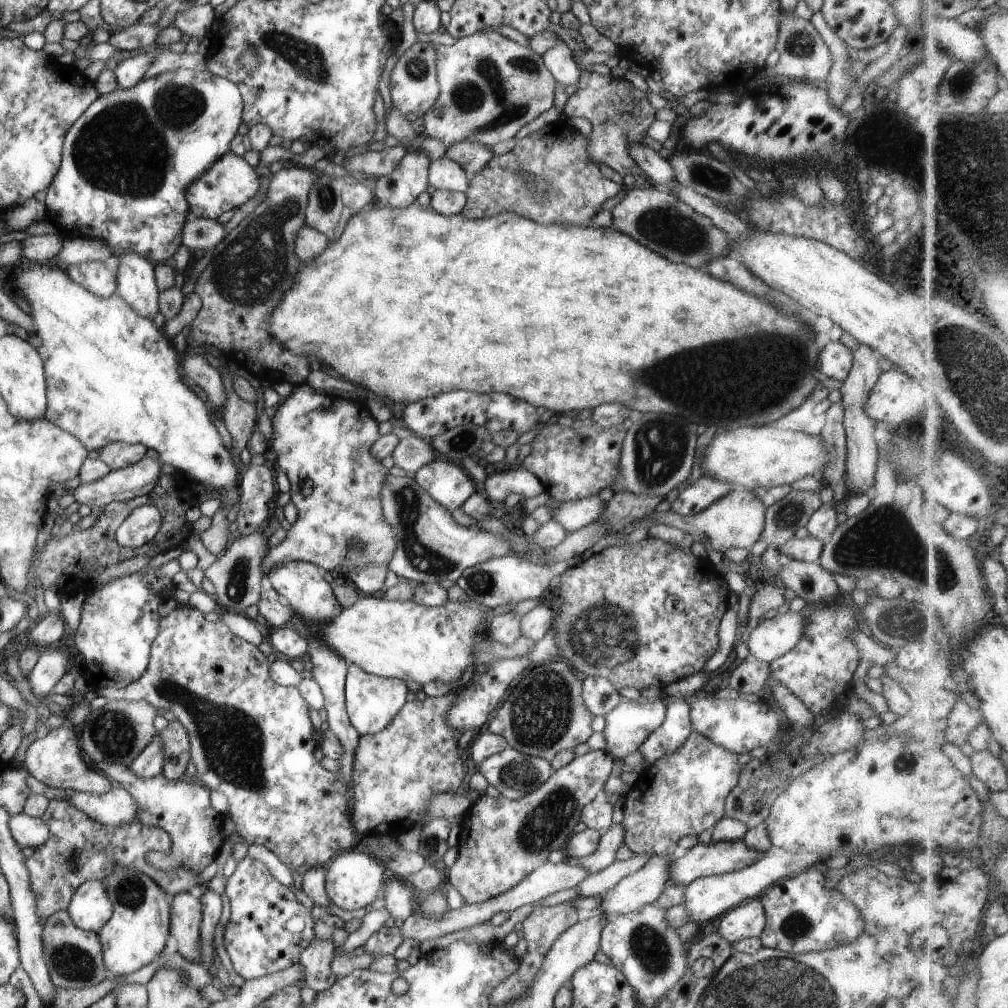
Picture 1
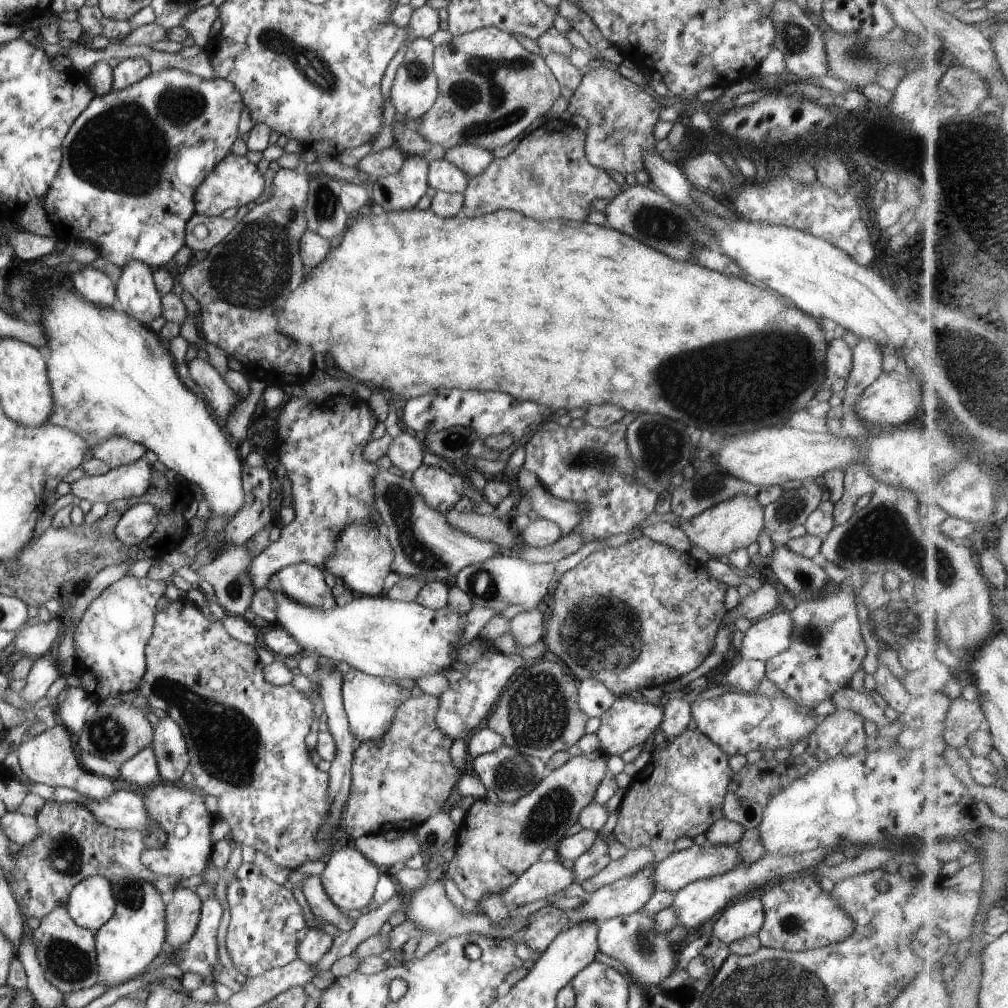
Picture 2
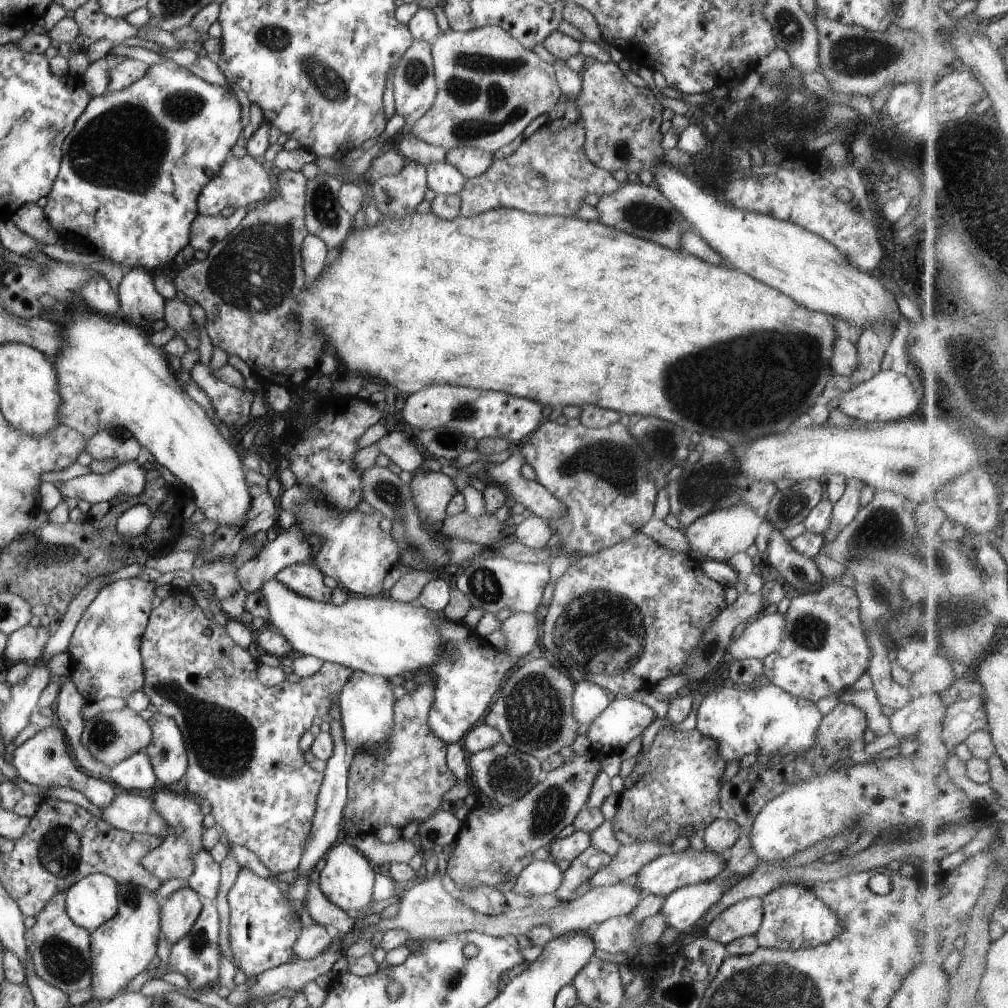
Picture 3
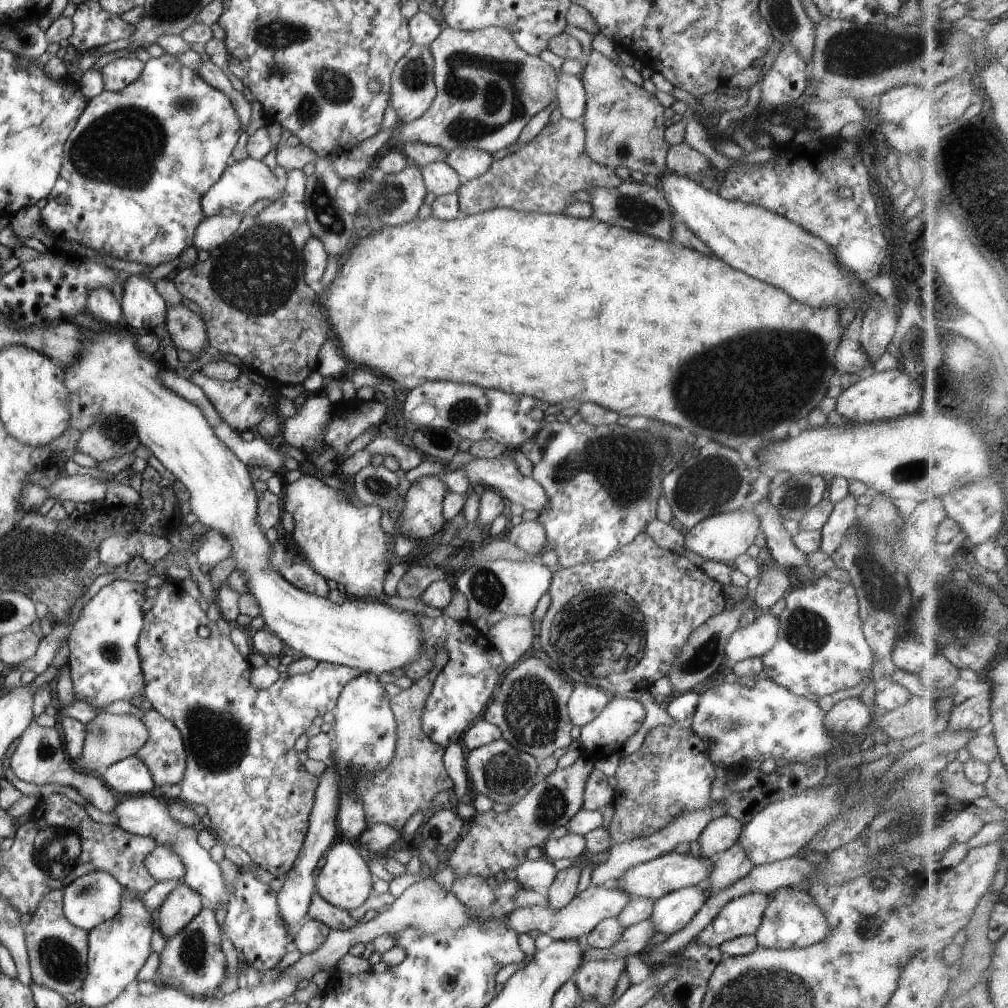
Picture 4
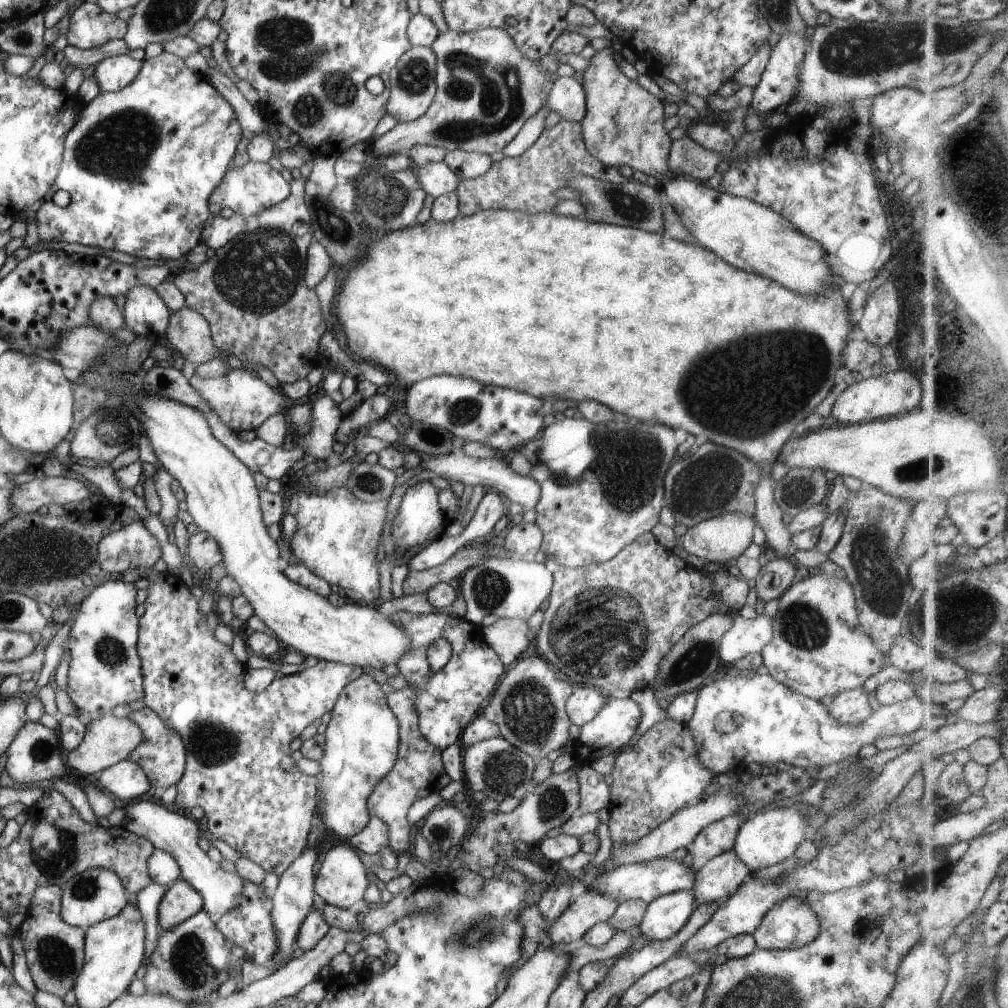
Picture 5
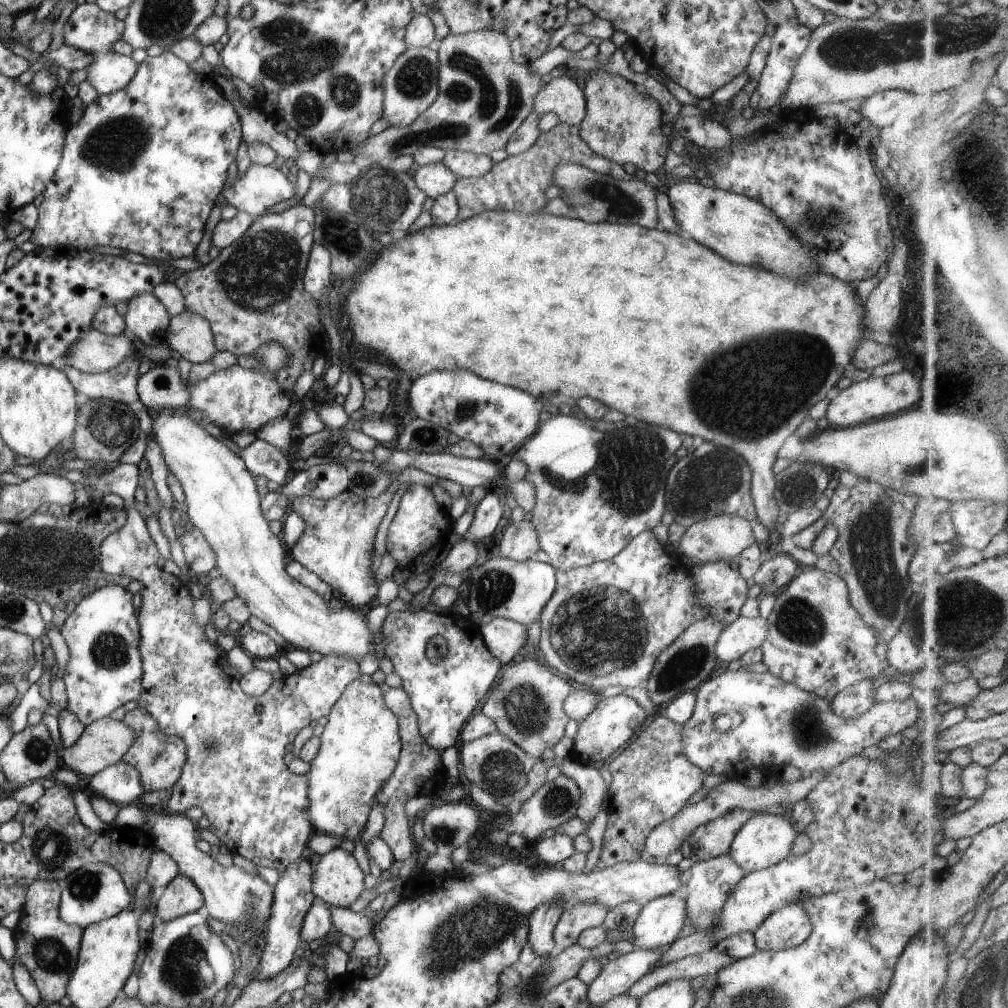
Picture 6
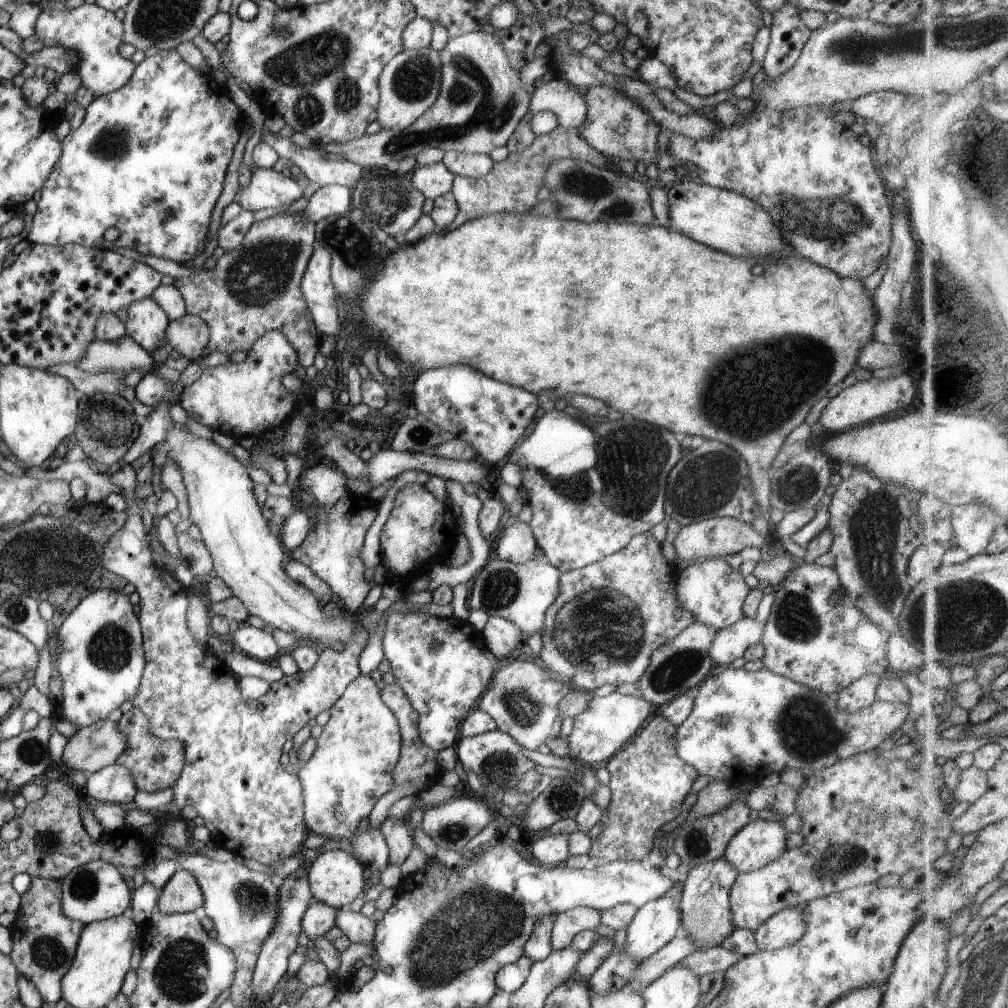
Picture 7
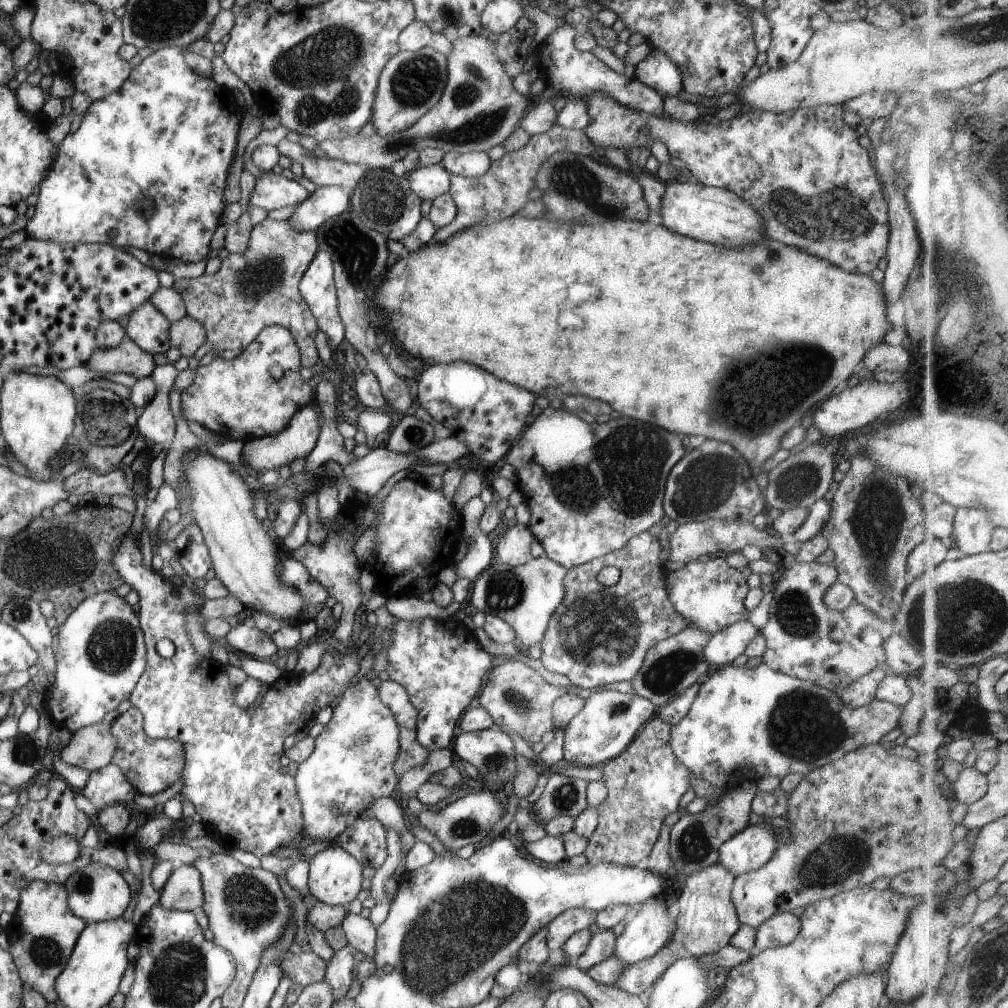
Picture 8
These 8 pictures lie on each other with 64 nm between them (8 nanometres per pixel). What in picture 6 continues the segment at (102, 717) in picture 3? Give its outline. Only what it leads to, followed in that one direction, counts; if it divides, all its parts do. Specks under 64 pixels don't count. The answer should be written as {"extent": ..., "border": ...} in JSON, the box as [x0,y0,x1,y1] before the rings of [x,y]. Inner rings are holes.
{"extent":[61,715,135,777],"border":[[[108,715],[86,725],[79,739],[72,746],[61,750],[62,766],[72,771],[76,770],[78,774],[93,777],[107,766],[120,761],[134,741],[135,730],[132,730],[124,721],[112,719]]]}

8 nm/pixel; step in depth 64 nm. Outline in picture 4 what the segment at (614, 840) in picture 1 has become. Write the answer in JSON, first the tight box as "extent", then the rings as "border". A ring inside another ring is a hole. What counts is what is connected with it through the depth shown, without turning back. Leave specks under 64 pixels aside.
{"extent":[546,851,608,909],"border":[[[608,851],[596,853],[595,855],[584,852],[579,855],[577,862],[573,866],[559,870],[546,896],[549,902],[546,906],[554,907],[555,909],[566,906],[577,895],[576,887],[582,870],[590,865],[593,868],[597,867],[608,859]]]}

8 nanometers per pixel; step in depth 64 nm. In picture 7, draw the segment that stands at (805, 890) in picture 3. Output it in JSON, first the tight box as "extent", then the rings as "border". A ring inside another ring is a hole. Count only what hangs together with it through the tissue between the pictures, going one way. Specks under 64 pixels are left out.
{"extent":[755,907,807,950],"border":[[[800,907],[780,909],[768,917],[756,930],[755,939],[759,950],[773,950],[792,946],[804,936],[807,924]]]}

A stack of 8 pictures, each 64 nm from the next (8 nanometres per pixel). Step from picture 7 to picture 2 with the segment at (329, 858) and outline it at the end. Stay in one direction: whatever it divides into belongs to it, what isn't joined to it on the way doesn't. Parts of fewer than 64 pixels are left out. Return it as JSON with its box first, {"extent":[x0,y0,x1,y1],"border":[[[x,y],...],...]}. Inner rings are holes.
{"extent":[321,843,385,914],"border":[[[352,843],[332,851],[330,860],[322,872],[321,879],[329,899],[345,914],[360,910],[373,900],[375,888],[385,870],[364,856]]]}

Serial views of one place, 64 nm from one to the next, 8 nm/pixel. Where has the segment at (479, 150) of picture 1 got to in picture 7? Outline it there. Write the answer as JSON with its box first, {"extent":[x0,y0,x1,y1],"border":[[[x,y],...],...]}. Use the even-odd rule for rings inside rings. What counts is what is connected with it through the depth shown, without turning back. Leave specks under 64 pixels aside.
{"extent":[441,151,493,178],"border":[[[456,151],[445,152],[441,160],[444,166],[455,175],[478,178],[490,172],[493,161],[490,155],[480,153],[461,153]]]}

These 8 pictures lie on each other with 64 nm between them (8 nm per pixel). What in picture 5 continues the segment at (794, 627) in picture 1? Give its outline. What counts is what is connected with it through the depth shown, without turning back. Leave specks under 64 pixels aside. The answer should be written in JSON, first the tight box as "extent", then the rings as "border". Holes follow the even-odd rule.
{"extent":[719,614,773,666],"border":[[[739,614],[732,617],[733,627],[723,634],[719,646],[719,657],[728,666],[747,654],[760,653],[773,637],[772,617],[763,614],[755,619],[744,619]]]}

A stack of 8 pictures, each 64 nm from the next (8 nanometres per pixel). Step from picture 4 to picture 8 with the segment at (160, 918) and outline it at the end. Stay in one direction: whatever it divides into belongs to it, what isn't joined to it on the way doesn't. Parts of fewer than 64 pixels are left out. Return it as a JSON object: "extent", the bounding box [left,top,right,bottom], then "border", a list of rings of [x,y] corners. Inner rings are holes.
{"extent":[159,864,203,911],"border":[[[193,864],[182,865],[174,869],[159,893],[159,903],[165,909],[192,911],[193,908],[203,906],[201,874]]]}

